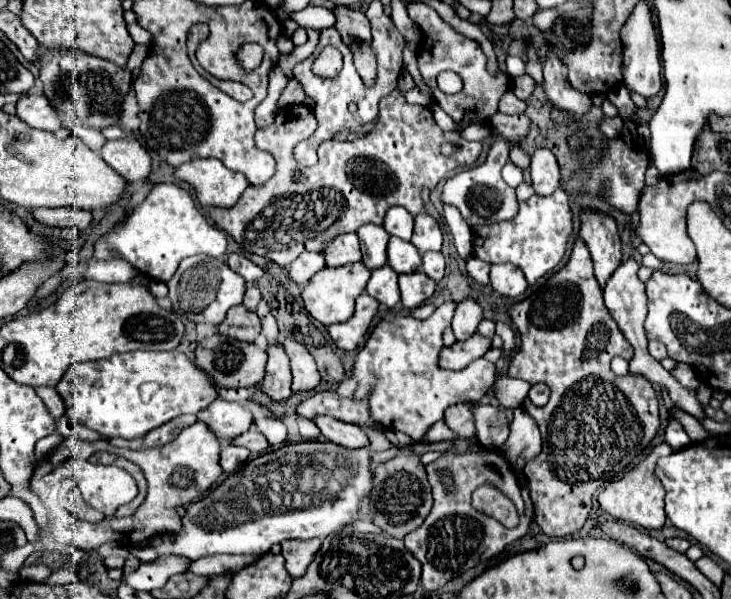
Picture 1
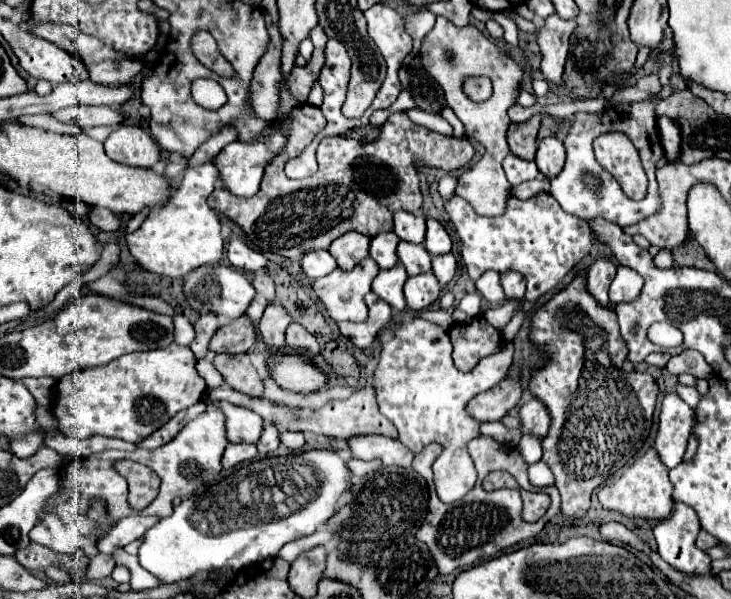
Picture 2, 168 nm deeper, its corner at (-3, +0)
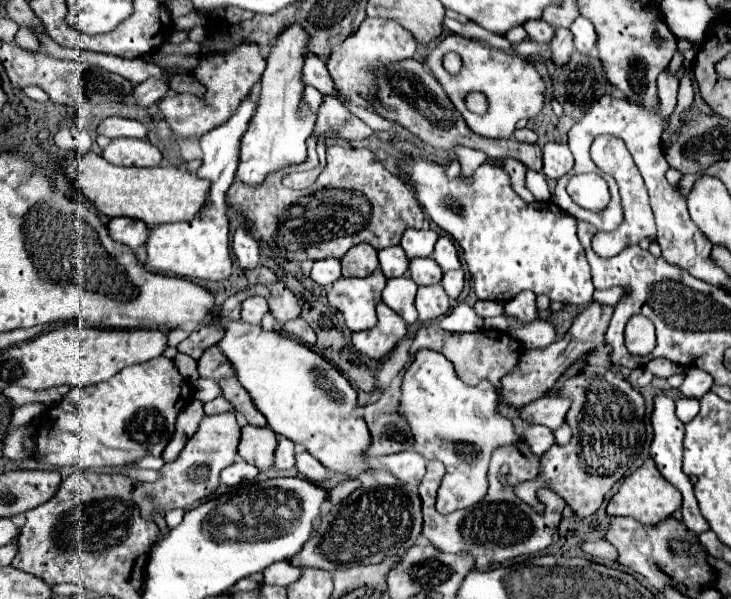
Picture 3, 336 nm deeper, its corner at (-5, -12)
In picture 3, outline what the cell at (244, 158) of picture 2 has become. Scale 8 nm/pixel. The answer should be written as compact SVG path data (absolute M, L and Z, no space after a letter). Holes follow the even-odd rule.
M290 26L272 44L268 66L262 76L262 94L258 112L250 122L246 136L242 138L240 164L236 172L236 178L248 186L258 186L268 172L300 164L306 160L306 140L312 134L316 116L310 116L310 120L298 120L298 116L294 116L294 108L298 108L298 96L302 96L304 88L300 78L306 48L308 48L308 36L306 30L300 26Z

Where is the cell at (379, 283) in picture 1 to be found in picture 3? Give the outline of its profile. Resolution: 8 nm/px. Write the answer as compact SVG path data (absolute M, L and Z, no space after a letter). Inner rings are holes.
M400 276L394 280L386 282L386 288L382 292L382 300L394 310L398 312L408 326L418 322L418 312L414 308L414 298L416 298L416 290L418 286L414 284L414 280L410 276Z

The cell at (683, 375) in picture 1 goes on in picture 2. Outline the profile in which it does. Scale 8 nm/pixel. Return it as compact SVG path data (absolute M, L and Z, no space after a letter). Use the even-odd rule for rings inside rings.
M676 384L676 394L678 394L684 402L688 402L692 408L696 408L696 406L698 406L698 402L700 402L700 394L698 394L698 390L696 390L694 386Z

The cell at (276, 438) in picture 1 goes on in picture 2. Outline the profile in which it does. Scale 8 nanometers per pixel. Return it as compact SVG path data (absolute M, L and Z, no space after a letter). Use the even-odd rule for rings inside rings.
M282 432L280 444L286 446L288 450L300 450L304 444L304 434L302 432Z

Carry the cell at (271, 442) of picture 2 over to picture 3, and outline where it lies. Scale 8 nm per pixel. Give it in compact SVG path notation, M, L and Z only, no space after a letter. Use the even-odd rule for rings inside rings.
M278 436L278 448L276 448L274 466L280 468L280 470L288 470L288 468L296 466L296 460L294 460L294 442L292 440L288 440L284 436Z

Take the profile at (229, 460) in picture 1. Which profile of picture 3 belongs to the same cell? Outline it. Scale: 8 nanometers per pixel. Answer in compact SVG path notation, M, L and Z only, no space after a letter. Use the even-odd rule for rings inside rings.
M236 460L232 466L222 470L220 482L226 486L240 486L240 484L254 482L256 476L258 476L258 468L254 468L252 464L244 462L244 460Z

